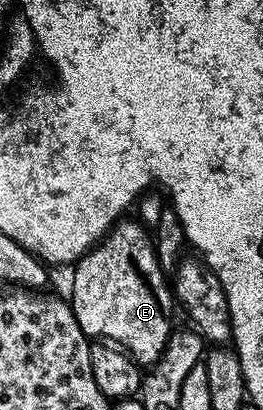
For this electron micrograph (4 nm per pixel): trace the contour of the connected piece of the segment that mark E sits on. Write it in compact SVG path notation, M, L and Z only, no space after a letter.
M127 220L119 221L117 224L110 227L110 233L97 243L91 249L90 253L85 254L83 258L79 258L74 270L74 283L70 286L70 294L68 293L68 301L71 308L74 309L76 320L80 324L80 328L85 332L86 337L91 340L105 340L123 350L138 363L139 367L149 368L153 366L154 361L159 358L164 352L166 341L170 339L172 333L172 325L170 326L170 306L172 307L172 286L168 281L167 271L160 268L158 257L154 251L154 239L149 229L145 230L138 222L126 222Z

